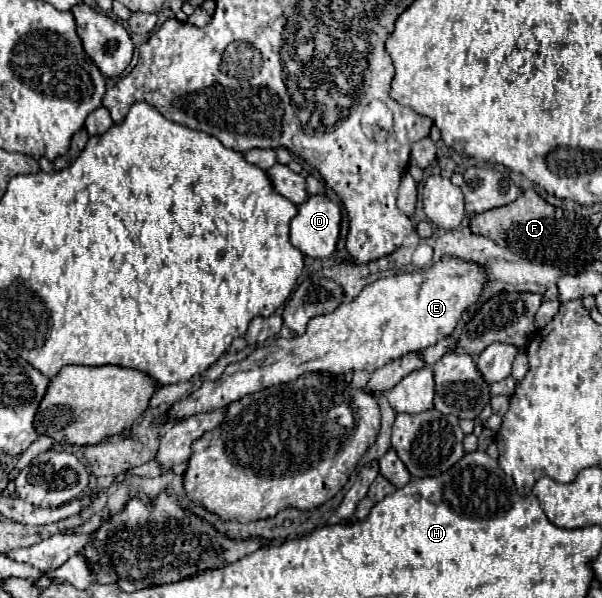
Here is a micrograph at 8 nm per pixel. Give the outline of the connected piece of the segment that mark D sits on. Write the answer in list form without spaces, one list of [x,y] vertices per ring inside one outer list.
[[[308,196],[290,222],[290,242],[310,258],[328,258],[336,250],[342,212],[328,196]]]

